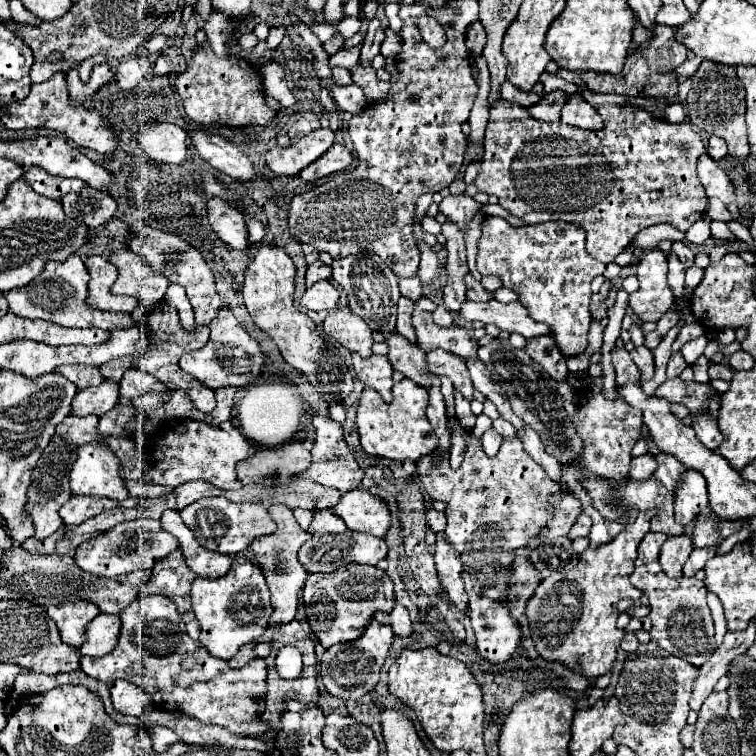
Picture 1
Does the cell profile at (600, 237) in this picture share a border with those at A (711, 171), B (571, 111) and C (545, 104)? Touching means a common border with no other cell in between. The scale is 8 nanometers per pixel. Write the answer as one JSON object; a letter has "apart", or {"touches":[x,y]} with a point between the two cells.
{"A":{"touches":[698,176]},"B":{"touches":[586,128]},"C":{"touches":[539,120]}}

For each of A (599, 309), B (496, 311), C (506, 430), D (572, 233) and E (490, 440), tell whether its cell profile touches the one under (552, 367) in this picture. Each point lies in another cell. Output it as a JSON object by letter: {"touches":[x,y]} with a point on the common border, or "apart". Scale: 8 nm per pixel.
{"A":"apart","B":{"touches":[538,335]},"C":"apart","D":{"touches":[557,347]},"E":"apart"}

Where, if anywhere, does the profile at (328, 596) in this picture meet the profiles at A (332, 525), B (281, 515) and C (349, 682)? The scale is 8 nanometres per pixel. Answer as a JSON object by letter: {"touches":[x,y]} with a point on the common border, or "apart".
{"A":{"touches":[324,572]},"B":{"touches":[302,587]},"C":{"touches":[351,640]}}

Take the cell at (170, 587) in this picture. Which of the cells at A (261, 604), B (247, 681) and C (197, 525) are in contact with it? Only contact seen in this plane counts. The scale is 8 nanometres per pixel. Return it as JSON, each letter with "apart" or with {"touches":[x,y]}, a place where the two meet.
{"A":{"touches":[189,598]},"B":{"touches":[172,601]},"C":"apart"}

